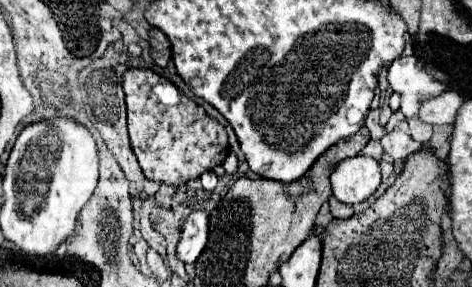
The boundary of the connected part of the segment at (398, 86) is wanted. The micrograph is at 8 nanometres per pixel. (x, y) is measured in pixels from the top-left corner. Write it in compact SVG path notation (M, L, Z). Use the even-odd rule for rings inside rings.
M399 56L393 60L387 78L391 88L401 94L401 112L407 118L417 116L425 100L449 90L447 74L431 64L423 64L417 56Z

